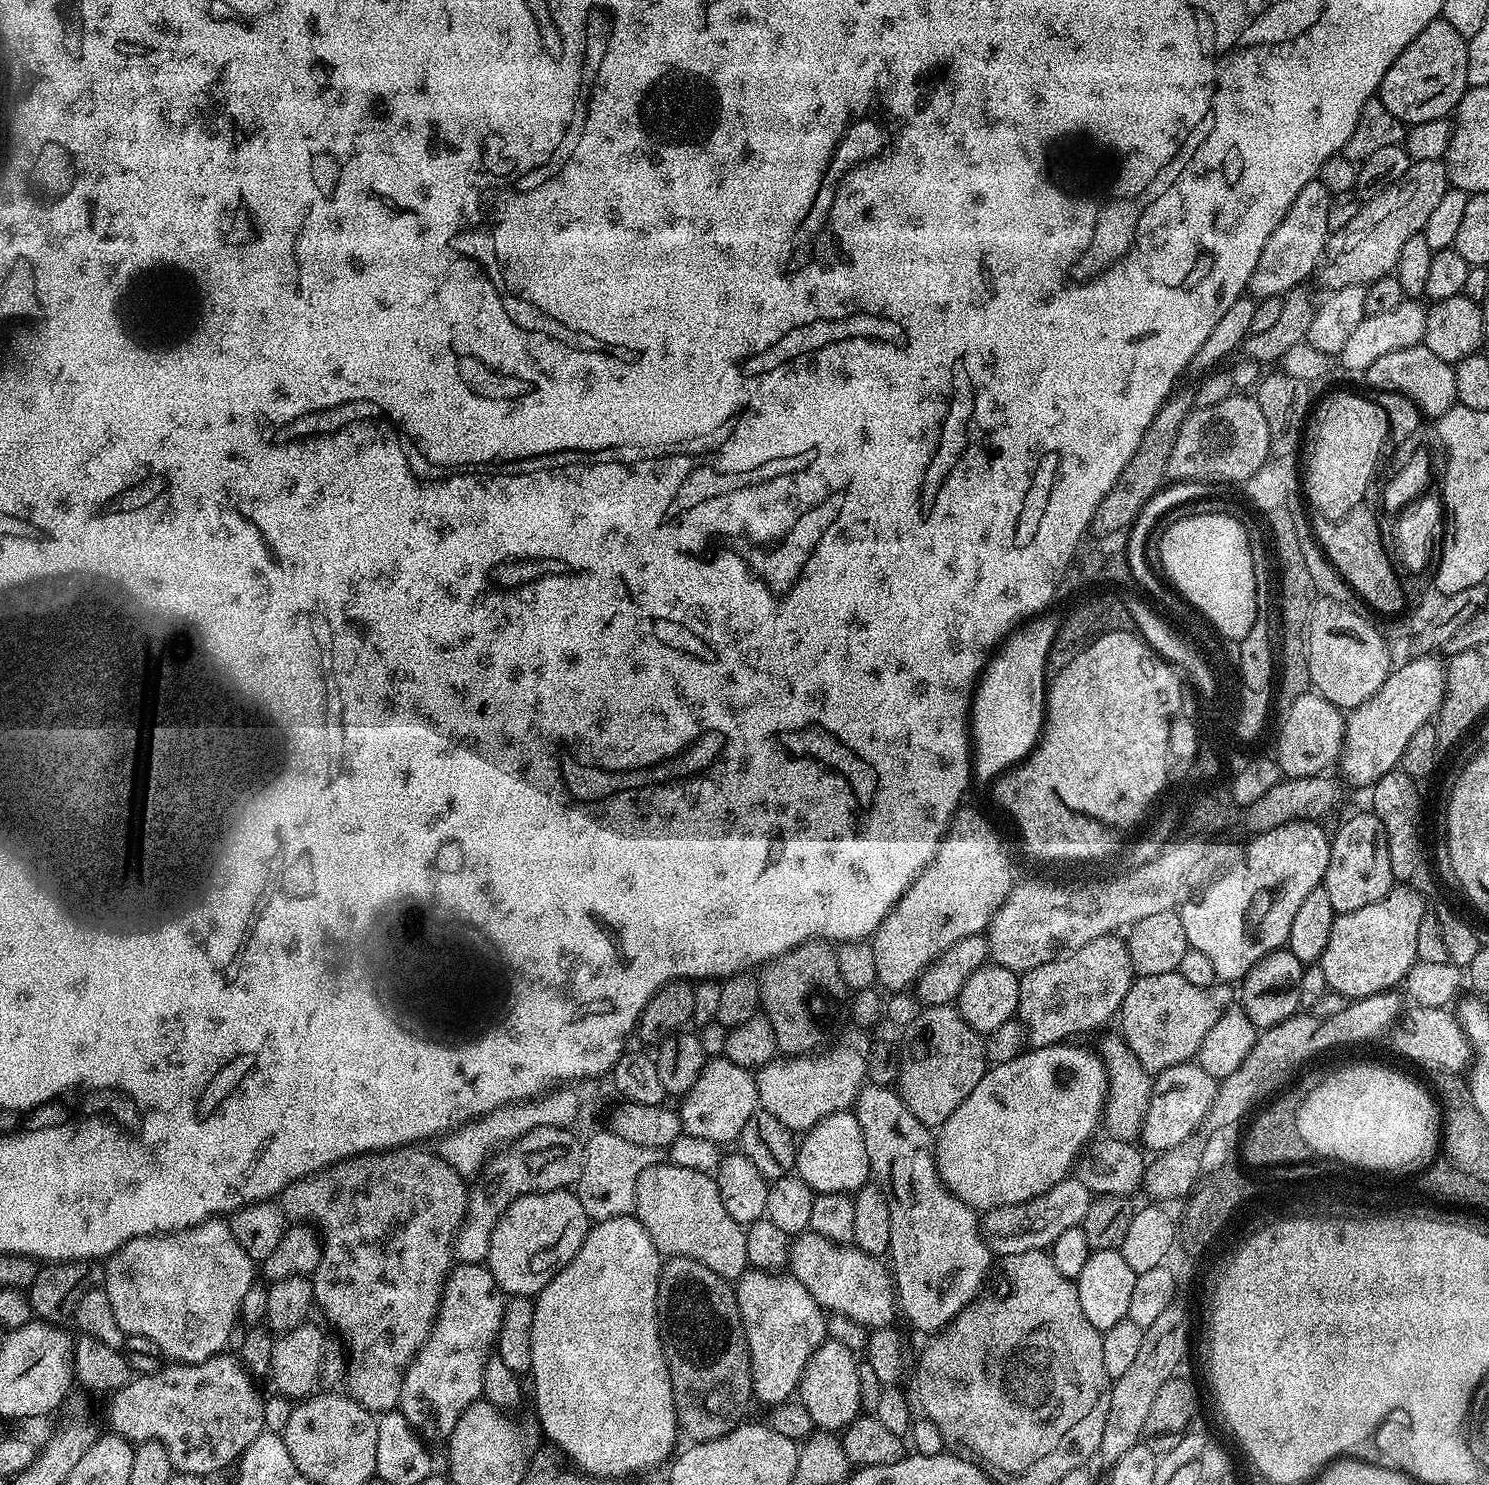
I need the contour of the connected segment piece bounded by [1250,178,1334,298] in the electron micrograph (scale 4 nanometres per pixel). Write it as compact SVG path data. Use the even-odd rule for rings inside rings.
M1318 178L1310 181L1298 192L1298 198L1290 206L1286 218L1270 236L1270 242L1262 250L1262 258L1252 275L1250 292L1253 297L1283 297L1292 288L1299 288L1312 271L1321 267L1324 249L1328 246L1330 206L1334 197Z

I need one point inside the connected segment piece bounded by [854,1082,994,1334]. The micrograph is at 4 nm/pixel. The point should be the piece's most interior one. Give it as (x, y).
(938, 1256)

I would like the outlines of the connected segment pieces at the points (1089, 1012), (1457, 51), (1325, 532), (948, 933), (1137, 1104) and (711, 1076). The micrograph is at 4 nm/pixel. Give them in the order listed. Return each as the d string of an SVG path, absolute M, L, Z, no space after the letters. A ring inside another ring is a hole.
M1120 934L1099 936L1086 942L1078 950L1069 952L1067 956L1059 956L1042 966L1033 966L1029 972L1020 976L1019 1019L1027 1025L1028 1037L1035 1047L1045 1048L1047 1044L1063 1044L1073 1038L1080 1038L1076 1036L1082 1035L1083 1032L1092 1032L1095 1028L1102 1027L1111 1016L1113 1019L1119 1013L1133 979L1132 958L1127 939Z
M1442 18L1430 22L1430 26L1421 30L1410 46L1398 54L1380 84L1378 99L1405 126L1451 117L1470 87L1466 78L1467 57L1468 40L1465 36L1458 34L1458 30Z
M1368 506L1350 510L1350 514L1346 514L1340 520L1327 520L1324 516L1313 515L1311 522L1324 555L1373 613L1381 612L1384 616L1392 616L1395 612L1405 611L1405 592L1395 576L1390 558L1387 557L1381 521L1376 521L1375 514Z
M967 806L961 807L953 816L940 848L924 873L906 890L892 908L890 914L879 924L870 937L874 950L874 970L876 984L885 993L908 992L919 981L920 975L934 963L939 956L946 954L950 946L962 942L962 938L981 935L991 924L997 910L1006 902L1014 887L1012 864L1008 852L996 833L996 828L980 812Z
M1119 1035L1104 1036L1100 1040L1098 1055L1108 1071L1108 1102L1104 1106L1103 1127L1108 1127L1107 1135L1118 1142L1127 1144L1141 1139L1147 1111L1150 1110L1153 1073L1148 1072L1138 1062L1134 1050Z
M724 1055L717 1056L705 1063L698 1082L679 1101L680 1125L689 1136L727 1146L731 1140L739 1141L746 1122L758 1111L759 1102L755 1075L742 1066L734 1066Z

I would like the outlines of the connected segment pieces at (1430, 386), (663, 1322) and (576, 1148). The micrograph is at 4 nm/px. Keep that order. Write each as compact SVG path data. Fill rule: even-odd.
M1419 344L1410 346L1406 350L1394 350L1390 354L1385 354L1383 358L1377 358L1362 373L1362 380L1365 380L1376 392L1402 394L1406 398L1410 398L1410 402L1417 404L1425 417L1438 418L1458 403L1454 384L1455 373L1453 365L1438 358L1438 354L1434 354L1434 350Z
M673 1256L665 1259L660 1269L656 1315L660 1318L660 1341L670 1370L679 1431L683 1435L685 1432L692 1442L717 1440L727 1432L733 1432L745 1419L744 1407L748 1400L753 1399L752 1363L735 1287L714 1274L714 1270L702 1266L702 1262L685 1256Z
M542 1126L530 1130L522 1138L509 1144L488 1161L477 1188L468 1193L468 1210L464 1222L456 1232L454 1256L462 1264L484 1264L490 1250L490 1236L506 1214L506 1210L518 1198L532 1192L553 1192L559 1188L568 1190L582 1174L584 1144L568 1128Z

